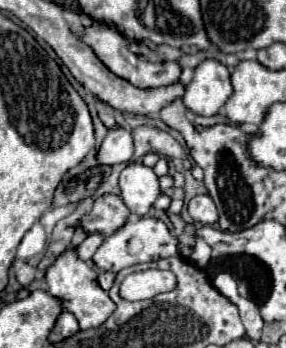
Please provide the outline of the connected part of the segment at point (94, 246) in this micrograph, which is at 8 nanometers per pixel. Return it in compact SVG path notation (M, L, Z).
M93 233L93 235L89 235L89 237L77 247L77 251L79 251L79 259L83 259L83 261L91 261L91 257L93 257L93 253L99 249L101 241L105 241L105 235L101 235L101 233Z

